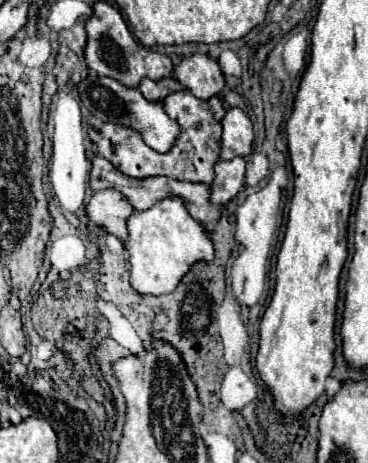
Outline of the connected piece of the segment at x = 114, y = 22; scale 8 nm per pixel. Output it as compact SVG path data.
M98 1L94 7L92 17L86 23L88 43L86 43L86 65L96 71L100 77L112 77L120 81L124 87L138 87L138 83L148 77L152 81L160 81L164 77L172 77L174 63L168 55L150 51L142 47L132 31L128 29L126 21L122 19L120 11L106 1Z

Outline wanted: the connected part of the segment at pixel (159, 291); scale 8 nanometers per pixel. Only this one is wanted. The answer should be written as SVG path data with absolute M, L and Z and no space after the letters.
M180 197L158 201L148 211L136 211L128 219L128 241L124 243L130 259L130 285L142 295L168 295L198 261L212 261L214 247L204 227L184 209Z

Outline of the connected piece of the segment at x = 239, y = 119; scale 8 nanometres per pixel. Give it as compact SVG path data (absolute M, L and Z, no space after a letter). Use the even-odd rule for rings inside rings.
M230 107L222 119L222 159L230 161L236 155L250 157L254 129L250 117L238 109Z

